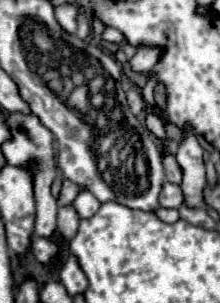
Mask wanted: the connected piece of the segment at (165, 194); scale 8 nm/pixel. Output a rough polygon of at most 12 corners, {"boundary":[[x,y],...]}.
{"boundary":[[164,182],[160,206],[180,208],[184,202],[178,184]]}

